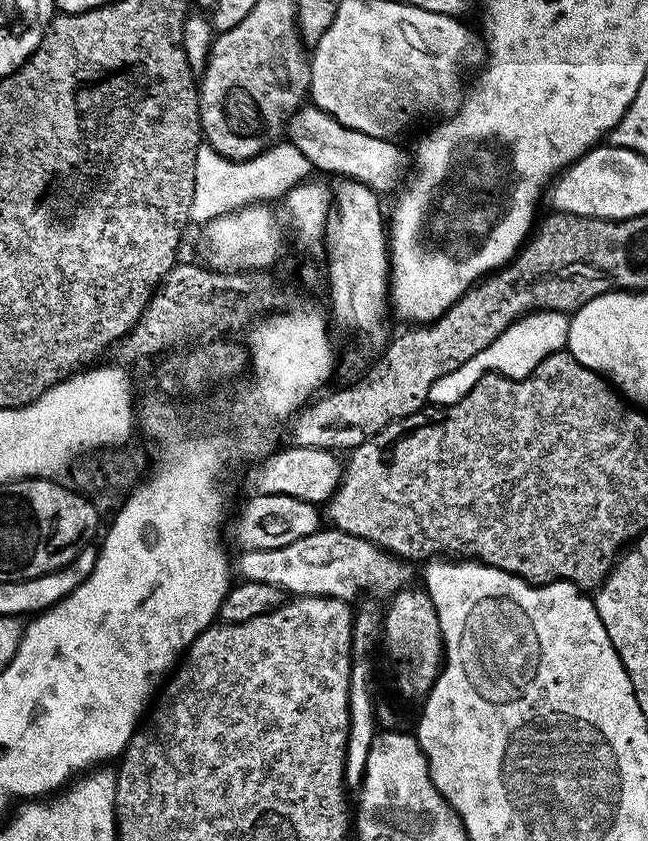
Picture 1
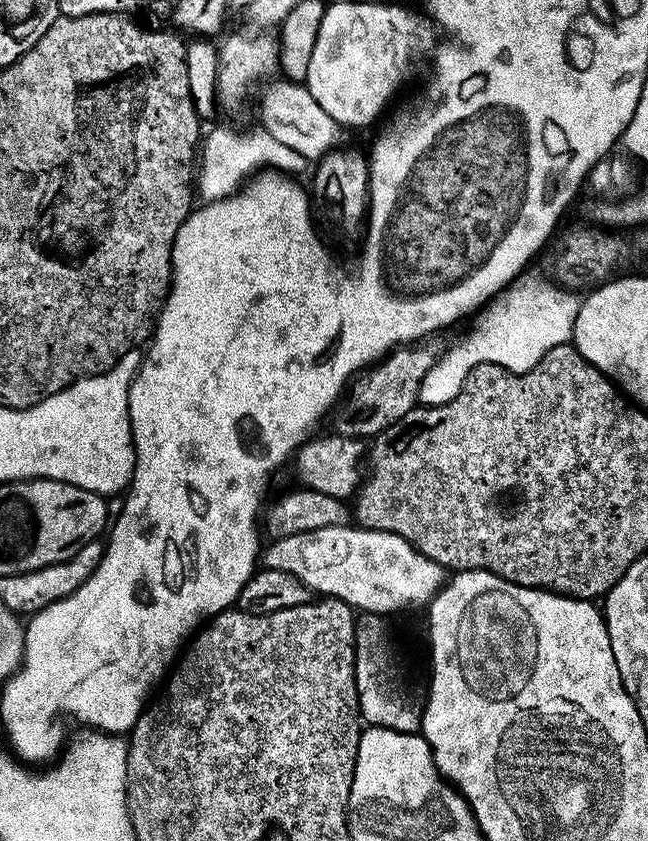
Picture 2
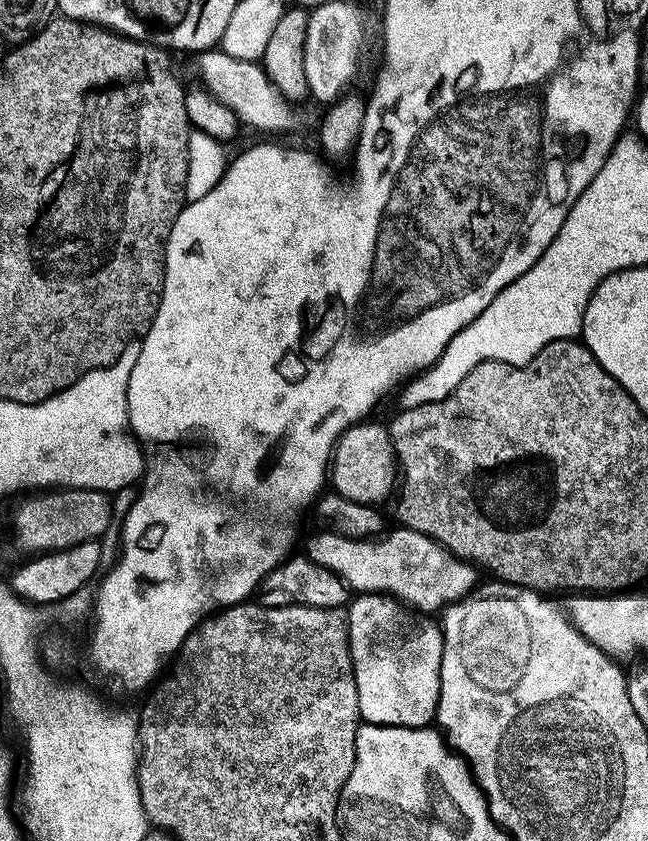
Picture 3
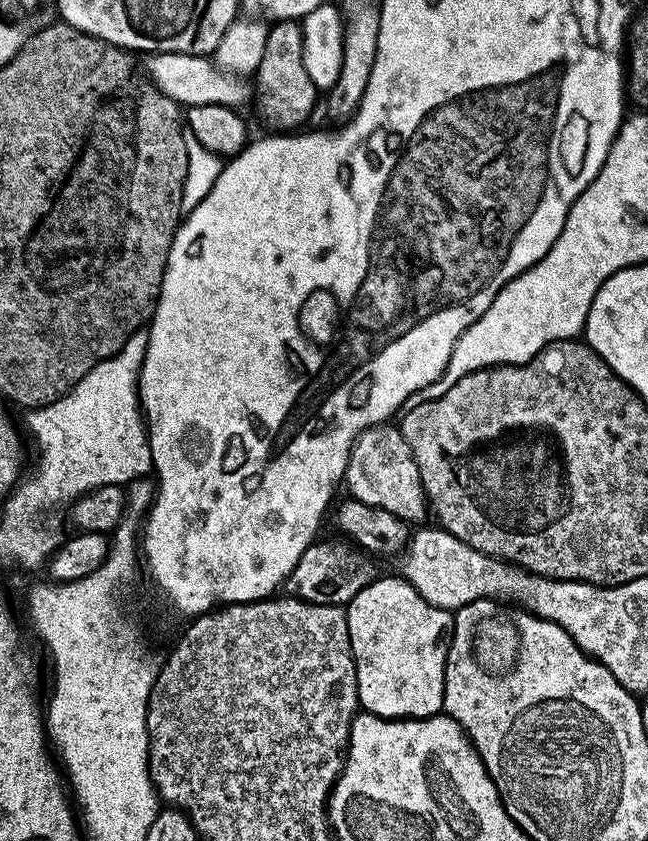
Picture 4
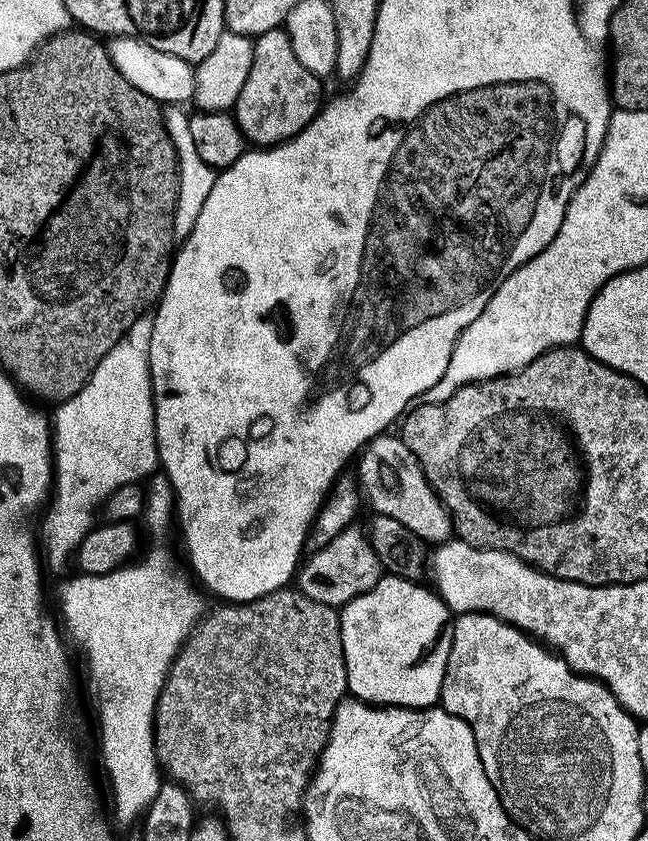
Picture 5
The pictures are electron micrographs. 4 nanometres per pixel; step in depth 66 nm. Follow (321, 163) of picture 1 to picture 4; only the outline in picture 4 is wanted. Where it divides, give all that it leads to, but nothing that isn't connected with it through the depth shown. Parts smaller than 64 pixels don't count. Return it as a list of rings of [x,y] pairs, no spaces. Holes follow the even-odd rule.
[[[158,52],[147,57],[147,79],[151,80],[161,92],[181,106],[195,104],[222,104],[228,108],[239,109],[239,104],[249,103],[250,88],[243,79],[231,72],[222,72],[208,56],[191,56],[190,54],[174,54]]]

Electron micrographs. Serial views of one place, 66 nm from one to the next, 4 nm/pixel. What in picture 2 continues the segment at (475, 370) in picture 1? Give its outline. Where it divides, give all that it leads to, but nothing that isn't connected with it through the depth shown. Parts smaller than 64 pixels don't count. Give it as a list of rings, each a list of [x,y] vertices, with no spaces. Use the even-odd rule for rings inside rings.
[[[521,275],[512,281],[479,313],[476,329],[460,340],[448,353],[441,355],[436,365],[422,378],[421,405],[445,404],[462,390],[470,370],[479,364],[497,364],[511,372],[529,372],[554,346],[571,341],[574,322],[582,300],[569,290],[544,276]]]

